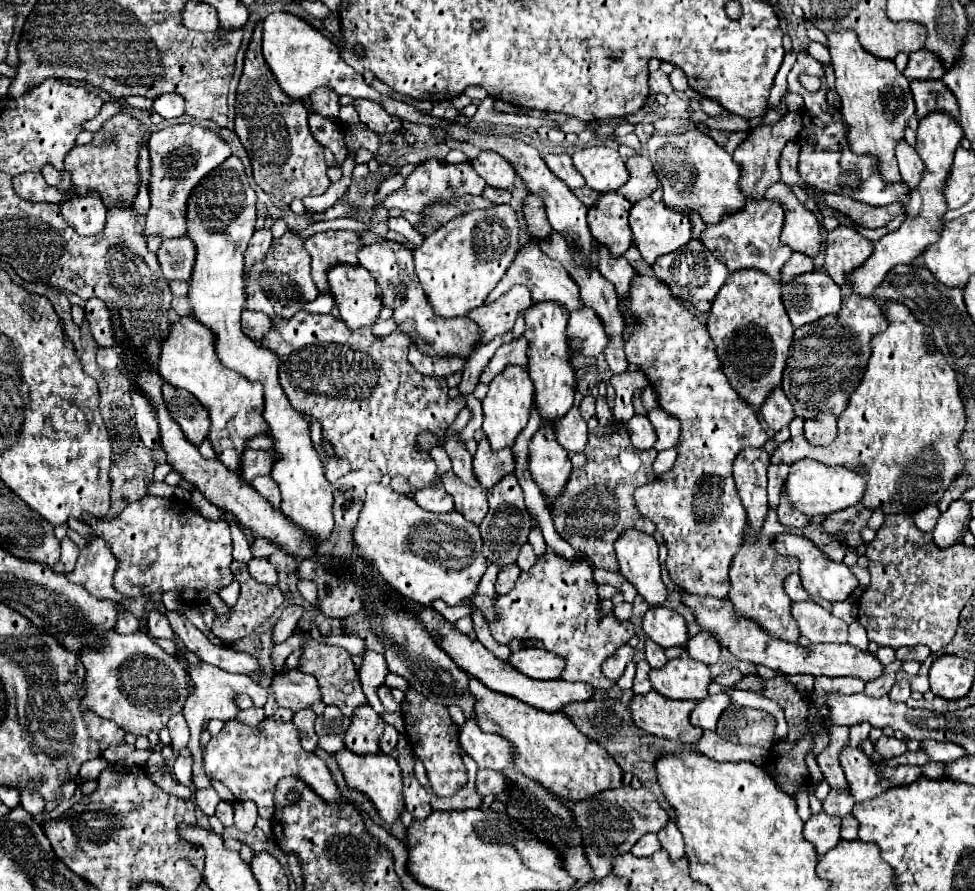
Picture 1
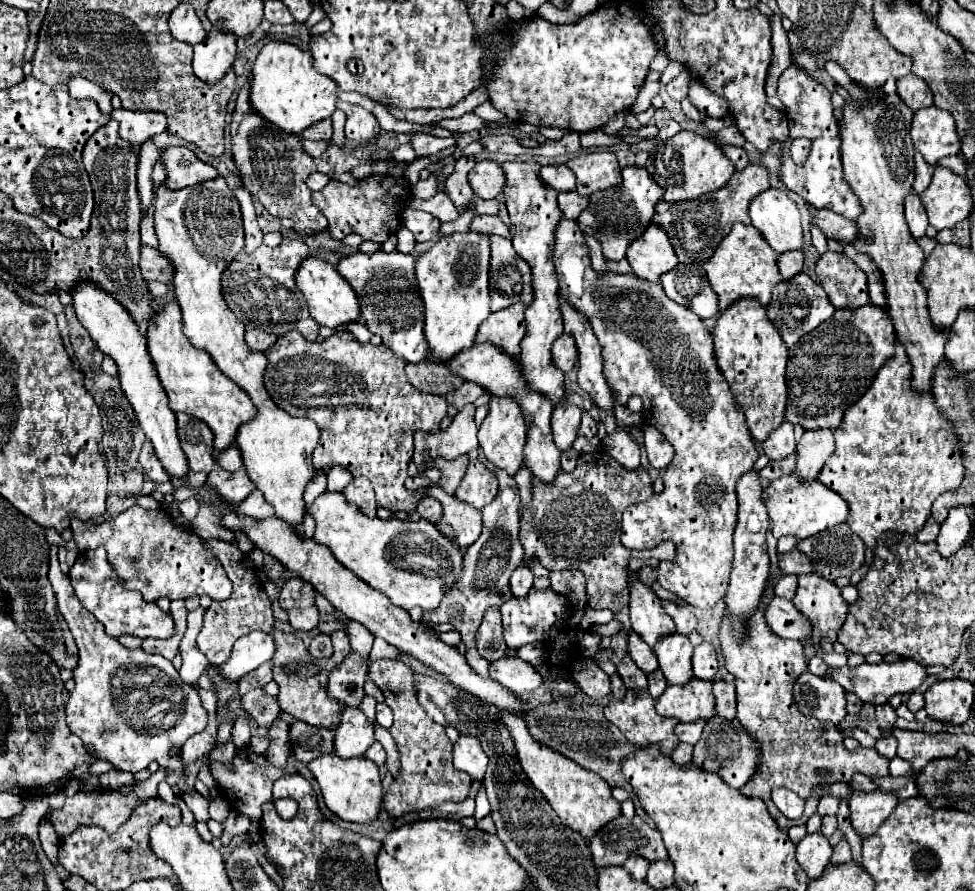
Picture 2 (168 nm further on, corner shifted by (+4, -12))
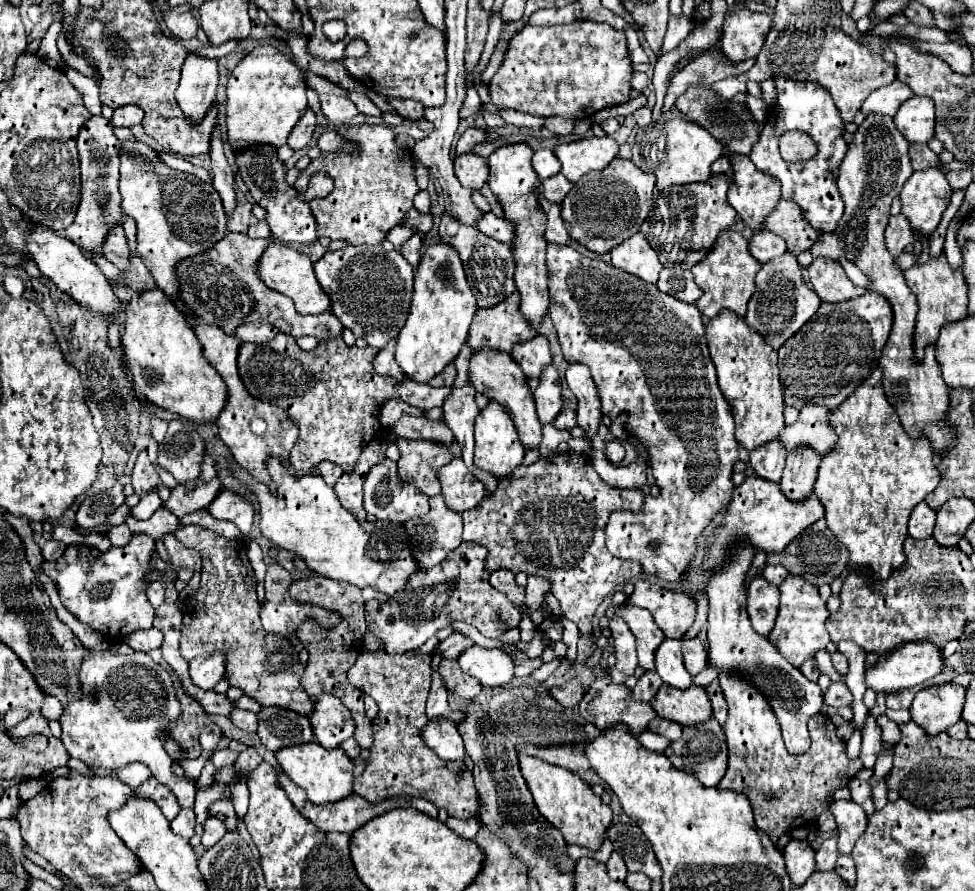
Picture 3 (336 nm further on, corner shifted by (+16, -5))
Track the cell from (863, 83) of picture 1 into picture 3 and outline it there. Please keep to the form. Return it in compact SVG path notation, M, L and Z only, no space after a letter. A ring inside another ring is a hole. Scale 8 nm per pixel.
M868 115L864 123L854 133L852 145L848 145L848 153L840 163L838 189L846 203L844 217L840 219L834 233L826 233L810 247L812 257L828 257L828 259L848 259L864 275L872 279L870 291L882 293L892 309L894 309L894 325L888 337L888 343L880 357L882 367L882 387L888 403L900 417L902 427L908 431L912 439L928 439L930 447L936 455L944 455L952 447L956 447L956 429L948 423L948 407L950 407L950 387L944 383L940 375L940 365L934 359L934 347L926 349L924 361L918 363L914 359L912 335L916 323L916 295L908 289L902 271L894 265L894 257L888 255L884 247L884 229L888 225L888 209L894 197L900 195L902 185L914 173L908 157L908 141L896 129L892 117L886 115Z

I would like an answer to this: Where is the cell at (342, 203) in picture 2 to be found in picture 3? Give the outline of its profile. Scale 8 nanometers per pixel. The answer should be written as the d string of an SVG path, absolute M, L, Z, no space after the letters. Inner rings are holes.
M342 125L338 129L338 135L342 135L352 147L356 147L354 153L322 153L318 159L314 159L304 171L300 171L294 189L304 193L308 187L308 179L312 173L316 171L326 171L332 175L334 179L334 191L326 197L326 199L312 199L310 211L316 219L316 231L318 237L328 237L328 239L344 239L348 241L348 245L380 245L388 231L396 225L400 225L404 221L404 215L412 209L412 199L414 195L420 191L420 187L416 185L416 177L414 177L414 157L412 151L400 147L396 143L396 133L392 131L392 127L386 125Z

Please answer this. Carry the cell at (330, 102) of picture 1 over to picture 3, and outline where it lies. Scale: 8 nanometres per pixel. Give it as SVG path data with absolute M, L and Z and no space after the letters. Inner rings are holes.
M308 109L300 117L300 123L296 123L296 127L292 129L292 135L288 137L288 147L294 149L294 151L304 149L310 143L310 139L312 139L314 127L316 127L316 117L314 117L314 111Z

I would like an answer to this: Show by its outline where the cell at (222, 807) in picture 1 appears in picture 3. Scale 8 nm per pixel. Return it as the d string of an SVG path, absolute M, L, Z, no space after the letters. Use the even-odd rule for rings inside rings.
M210 817L210 819L204 823L204 835L202 835L202 845L204 845L204 849L214 847L214 845L224 837L224 833L226 833L224 823L222 823L220 819L216 819L216 817Z

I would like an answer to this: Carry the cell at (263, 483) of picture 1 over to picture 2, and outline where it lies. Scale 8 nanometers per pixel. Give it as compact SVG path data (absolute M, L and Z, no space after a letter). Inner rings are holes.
M254 490L244 502L238 504L238 514L242 514L242 516L252 516L252 518L256 518L256 520L262 520L262 518L274 516L274 510L272 510L272 504L268 504L268 502L264 500L264 496L262 496L258 490Z

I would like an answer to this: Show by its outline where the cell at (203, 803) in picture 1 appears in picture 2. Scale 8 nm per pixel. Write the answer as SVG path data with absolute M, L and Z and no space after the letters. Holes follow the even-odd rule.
M50 546L48 580L80 650L78 666L74 670L76 688L66 702L68 728L86 746L90 744L94 748L96 758L110 760L118 770L136 774L156 760L166 769L168 784L182 790L182 800L192 810L196 822L208 822L208 800L186 786L182 760L172 756L172 746L182 748L186 738L206 728L208 712L204 710L198 692L182 682L178 670L164 656L148 654L142 648L128 650L104 632L104 626L74 598L70 578L58 566L56 546Z

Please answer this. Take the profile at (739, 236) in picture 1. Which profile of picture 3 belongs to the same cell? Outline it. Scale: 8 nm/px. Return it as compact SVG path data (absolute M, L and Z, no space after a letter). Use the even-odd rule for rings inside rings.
M734 229L720 233L716 247L704 257L704 263L692 267L692 275L702 289L702 297L696 301L696 307L708 319L716 317L722 309L734 311L738 317L744 317L748 299L754 293L754 277L760 271L760 263L748 253L748 241Z

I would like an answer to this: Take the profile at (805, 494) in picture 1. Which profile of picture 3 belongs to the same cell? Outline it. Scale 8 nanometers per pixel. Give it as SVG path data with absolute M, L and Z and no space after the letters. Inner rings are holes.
M750 475L744 479L742 485L738 485L734 489L732 503L728 503L726 515L722 517L714 535L708 537L708 543L706 543L708 555L702 565L702 573L710 577L716 571L720 571L728 563L732 547L742 541L750 543L754 551L764 551L768 555L780 553L788 547L788 543L792 539L796 539L806 527L810 527L812 523L816 523L822 517L824 517L824 507L814 493L808 499L804 499L802 503L792 503L790 499L784 497L784 493L780 491L780 487L776 483L766 481L758 475Z

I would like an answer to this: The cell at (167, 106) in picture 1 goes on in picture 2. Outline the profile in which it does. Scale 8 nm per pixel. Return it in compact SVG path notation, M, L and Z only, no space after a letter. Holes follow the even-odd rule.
M118 108L111 117L120 124L120 136L130 142L134 154L140 152L142 142L166 130L166 116L160 112L132 112Z

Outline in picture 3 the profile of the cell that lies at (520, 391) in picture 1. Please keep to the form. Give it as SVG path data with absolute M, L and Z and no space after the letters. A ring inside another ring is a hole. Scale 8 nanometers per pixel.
M490 401L490 405L486 409L480 411L480 415L476 417L476 451L474 451L474 465L482 471L492 473L494 477L502 479L502 477L512 477L514 469L522 463L524 459L524 445L520 443L520 437L516 433L516 427L510 419L510 415L506 413L506 409L500 403Z

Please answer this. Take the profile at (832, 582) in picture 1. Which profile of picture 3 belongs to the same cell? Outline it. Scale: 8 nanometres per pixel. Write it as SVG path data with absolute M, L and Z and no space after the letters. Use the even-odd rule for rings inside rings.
M788 575L786 581L780 585L780 611L776 617L776 625L768 637L778 647L778 651L794 667L800 669L800 665L806 659L814 657L816 651L826 649L826 645L830 643L828 631L824 627L826 619L828 619L828 609L826 603L820 599L818 589L812 583L800 579L798 575Z

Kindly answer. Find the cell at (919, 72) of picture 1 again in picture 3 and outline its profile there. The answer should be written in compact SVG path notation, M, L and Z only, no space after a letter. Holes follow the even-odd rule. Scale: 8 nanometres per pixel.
M898 79L886 87L880 87L872 91L866 101L862 103L860 111L862 115L894 115L898 107L910 99L914 93L906 87L906 83L900 83Z

